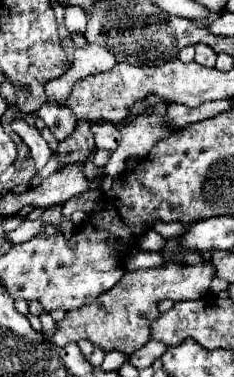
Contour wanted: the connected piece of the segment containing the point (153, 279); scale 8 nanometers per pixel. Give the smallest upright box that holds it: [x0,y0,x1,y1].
[44,265,212,355]

